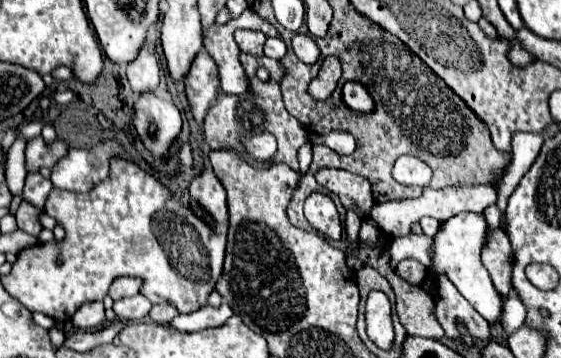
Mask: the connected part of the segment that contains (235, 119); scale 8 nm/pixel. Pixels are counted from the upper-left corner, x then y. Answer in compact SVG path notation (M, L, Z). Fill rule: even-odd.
M237 30L235 32L235 42L239 44L241 52L241 62L245 66L245 72L249 76L249 90L241 96L225 96L223 92L219 92L217 96L217 104L212 104L205 116L205 142L209 144L211 150L235 150L239 152L239 134L245 136L253 136L259 132L271 132L277 138L279 150L277 150L277 162L287 164L293 170L297 168L297 150L307 142L309 132L295 122L295 118L291 118L291 114L285 110L283 106L283 98L281 98L281 80L283 80L283 64L279 60L271 60L267 56L263 56L263 44L265 44L265 36L261 32L255 30ZM253 54L253 56L249 56ZM265 66L271 72L269 82L261 82L257 78L257 68Z

